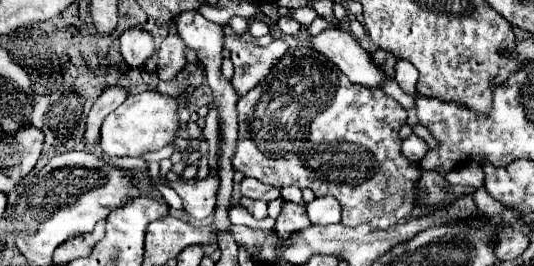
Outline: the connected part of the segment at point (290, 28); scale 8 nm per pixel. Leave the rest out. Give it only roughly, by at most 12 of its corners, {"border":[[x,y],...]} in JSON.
{"border":[[281,17],[277,21],[285,35],[297,35],[301,25],[295,19]]}

